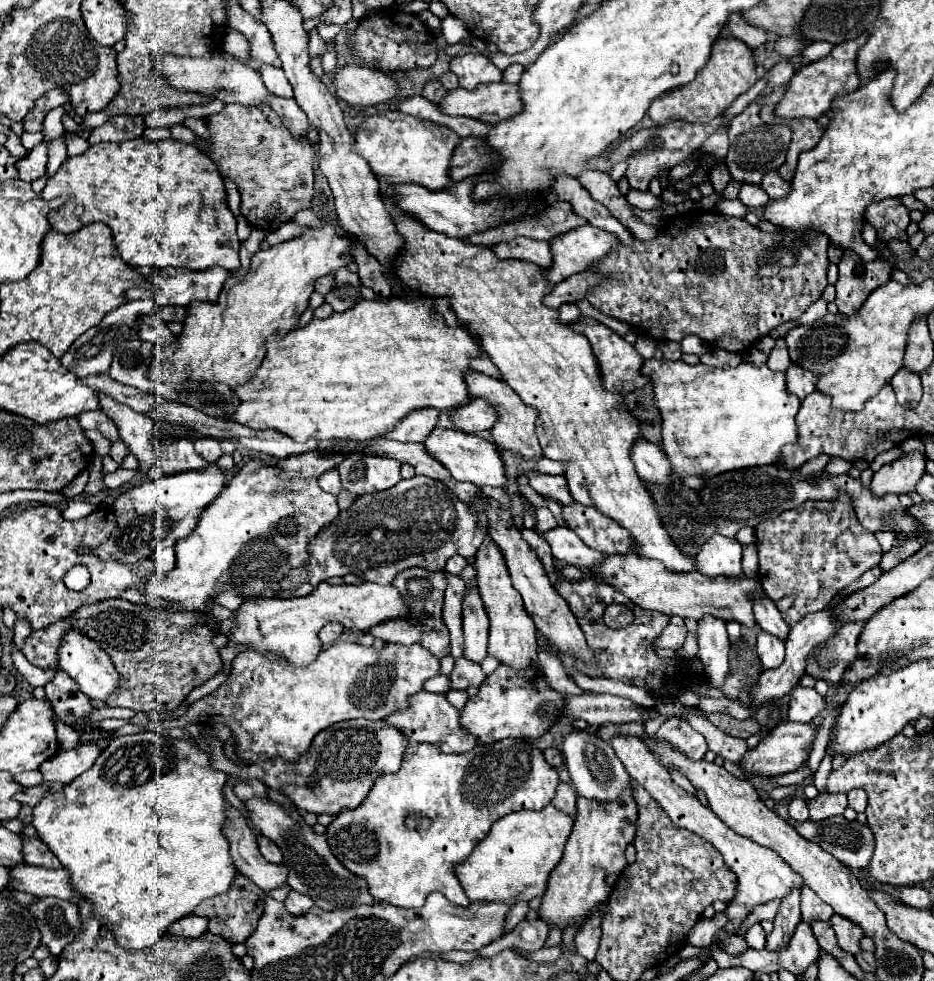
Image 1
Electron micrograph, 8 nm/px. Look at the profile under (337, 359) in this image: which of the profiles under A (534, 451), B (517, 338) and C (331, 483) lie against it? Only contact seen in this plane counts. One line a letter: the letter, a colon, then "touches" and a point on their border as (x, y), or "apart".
A: touches (466, 384)
B: touches (474, 338)
C: apart

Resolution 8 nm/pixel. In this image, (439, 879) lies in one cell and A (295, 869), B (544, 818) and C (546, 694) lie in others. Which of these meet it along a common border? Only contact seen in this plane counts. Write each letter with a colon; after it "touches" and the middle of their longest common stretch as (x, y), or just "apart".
A: touches (349, 868)
B: touches (482, 840)
C: touches (505, 738)

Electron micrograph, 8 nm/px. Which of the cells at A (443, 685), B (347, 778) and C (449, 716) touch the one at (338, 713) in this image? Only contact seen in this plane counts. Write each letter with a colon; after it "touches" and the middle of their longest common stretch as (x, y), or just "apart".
A: touches (430, 679)
B: touches (313, 738)
C: touches (407, 703)

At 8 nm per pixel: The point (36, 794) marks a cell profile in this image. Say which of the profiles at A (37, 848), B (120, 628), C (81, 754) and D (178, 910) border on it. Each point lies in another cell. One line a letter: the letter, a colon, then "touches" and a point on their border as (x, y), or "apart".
A: apart
B: apart
C: touches (55, 781)
D: touches (49, 795)

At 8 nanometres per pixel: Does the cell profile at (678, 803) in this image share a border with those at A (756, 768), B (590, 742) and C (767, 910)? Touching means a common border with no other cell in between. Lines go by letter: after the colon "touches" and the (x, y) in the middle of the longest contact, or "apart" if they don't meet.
A: apart
B: touches (622, 763)
C: touches (753, 908)

